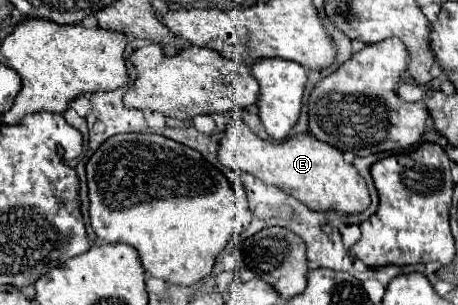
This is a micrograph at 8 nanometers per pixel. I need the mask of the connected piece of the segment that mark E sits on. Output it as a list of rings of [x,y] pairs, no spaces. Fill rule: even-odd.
[[[236,110],[236,120],[225,127],[224,140],[220,140],[218,160],[236,172],[248,172],[266,184],[278,186],[294,196],[310,210],[334,210],[344,214],[358,214],[370,206],[370,192],[358,170],[342,158],[334,146],[316,140],[312,134],[296,134],[284,142],[266,142],[256,136],[240,118],[244,110]]]

